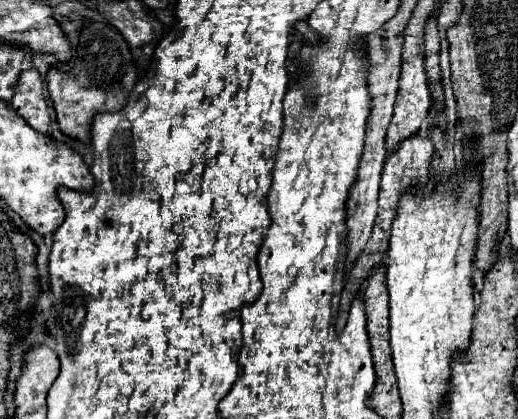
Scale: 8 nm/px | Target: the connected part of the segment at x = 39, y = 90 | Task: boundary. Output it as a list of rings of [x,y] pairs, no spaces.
[[[35,68],[21,72],[15,86],[13,100],[11,100],[11,108],[19,116],[23,116],[31,128],[43,134],[47,132],[51,118],[49,118],[45,96],[43,96],[43,82]]]

